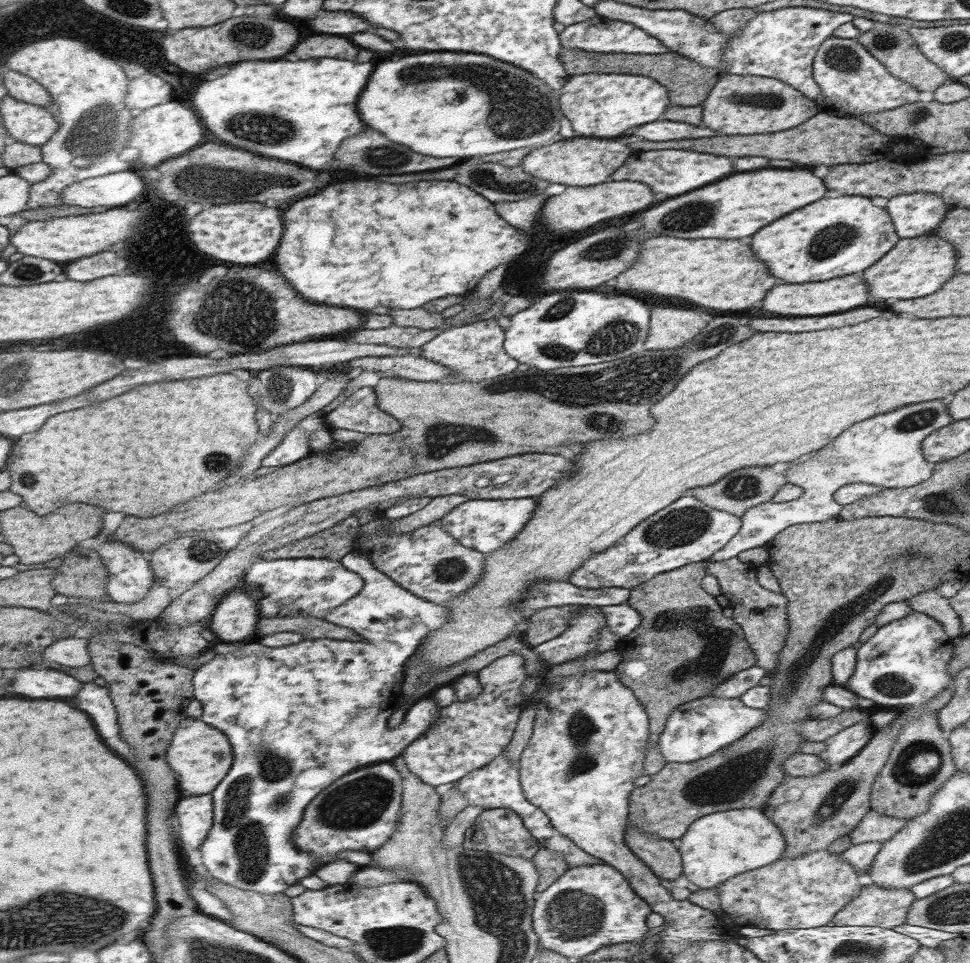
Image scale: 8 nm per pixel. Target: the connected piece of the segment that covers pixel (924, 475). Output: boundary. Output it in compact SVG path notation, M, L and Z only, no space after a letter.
M945 398L901 406L844 430L831 444L790 461L788 469L782 472L788 483L804 490L800 498L758 505L744 513L739 534L709 560L726 560L744 550L760 550L760 546L774 541L779 532L789 526L838 517L843 506L835 501L835 493L846 484L863 482L891 489L906 488L926 481L932 475L934 466L924 459L923 442L952 422L954 417Z

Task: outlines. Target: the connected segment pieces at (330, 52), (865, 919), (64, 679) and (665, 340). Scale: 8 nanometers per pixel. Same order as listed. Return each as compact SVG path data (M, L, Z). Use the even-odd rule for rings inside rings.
M312 36L306 42L302 42L288 58L356 58L358 48L348 40L340 36Z
M872 883L863 886L859 892L859 897L852 900L847 906L835 915L832 924L834 926L879 926L892 929L907 922L909 908L917 899L908 888L890 890L890 888L880 888Z
M54 668L48 670L24 670L14 678L16 694L28 698L66 698L76 696L84 689L85 683L69 672L60 672Z
M652 306L650 336L644 342L649 350L682 347L707 328L712 316L678 306Z

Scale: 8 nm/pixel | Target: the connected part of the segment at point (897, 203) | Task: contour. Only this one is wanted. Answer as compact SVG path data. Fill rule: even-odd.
M902 193L890 197L885 210L894 220L900 238L916 238L932 233L952 210L938 193Z

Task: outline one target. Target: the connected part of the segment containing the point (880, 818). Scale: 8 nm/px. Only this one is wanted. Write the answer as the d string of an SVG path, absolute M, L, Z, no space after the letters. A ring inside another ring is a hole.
M870 810L848 835L852 845L871 842L883 843L894 836L896 832L902 831L902 827L906 823L908 823L908 819L892 818L878 814L876 810Z

